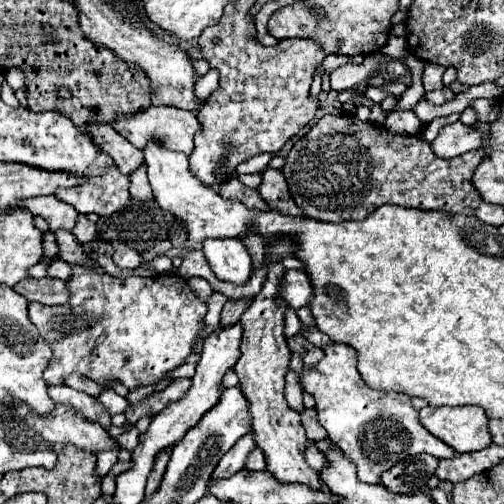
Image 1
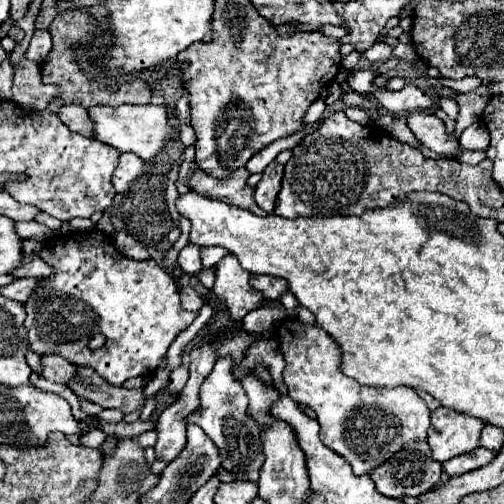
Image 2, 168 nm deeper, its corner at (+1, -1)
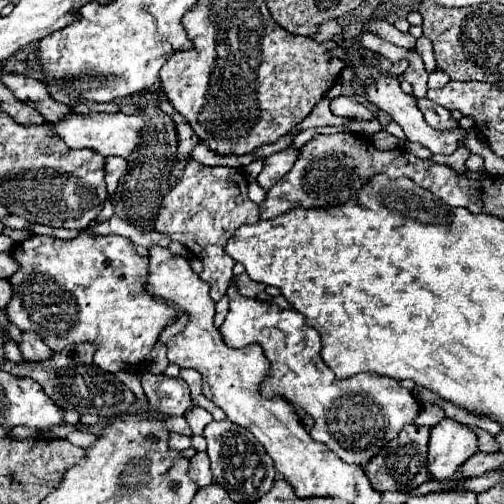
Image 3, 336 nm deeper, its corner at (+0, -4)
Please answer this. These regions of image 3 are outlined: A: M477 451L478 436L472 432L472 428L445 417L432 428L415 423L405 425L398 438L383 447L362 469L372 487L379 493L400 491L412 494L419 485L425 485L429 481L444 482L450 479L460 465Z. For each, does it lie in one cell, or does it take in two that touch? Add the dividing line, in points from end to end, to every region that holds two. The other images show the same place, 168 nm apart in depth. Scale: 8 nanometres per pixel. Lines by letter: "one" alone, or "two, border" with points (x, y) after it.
A: two, border (431, 428), (427, 442), (427, 469), (433, 479)

